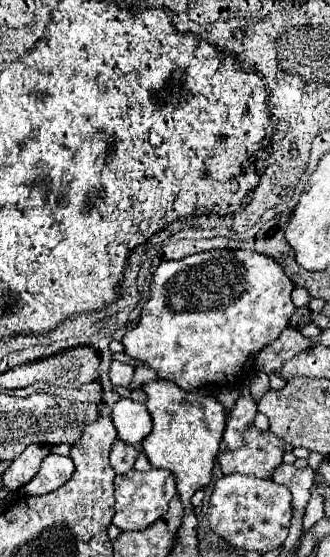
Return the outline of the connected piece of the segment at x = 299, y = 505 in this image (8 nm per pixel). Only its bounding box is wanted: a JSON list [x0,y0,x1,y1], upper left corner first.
[273,465,313,537]

